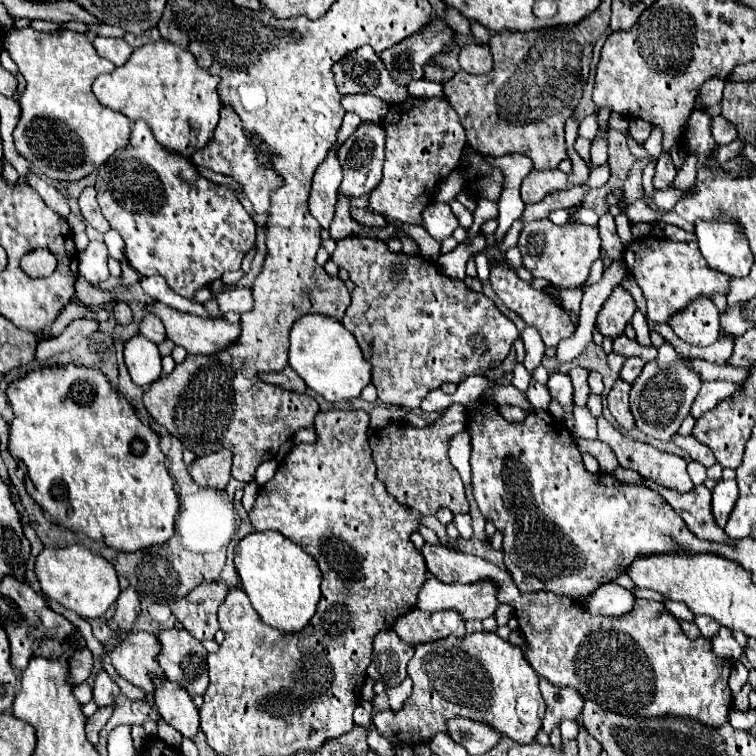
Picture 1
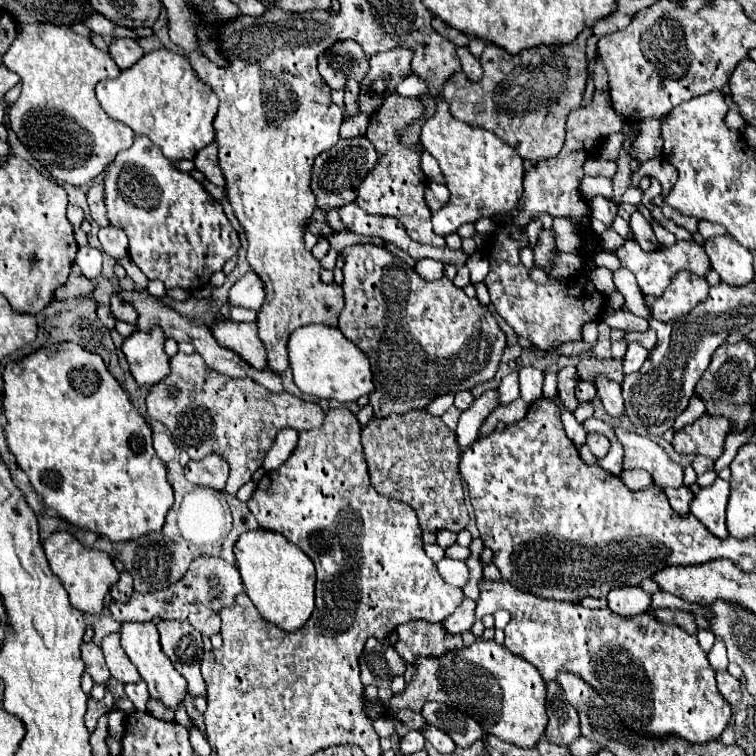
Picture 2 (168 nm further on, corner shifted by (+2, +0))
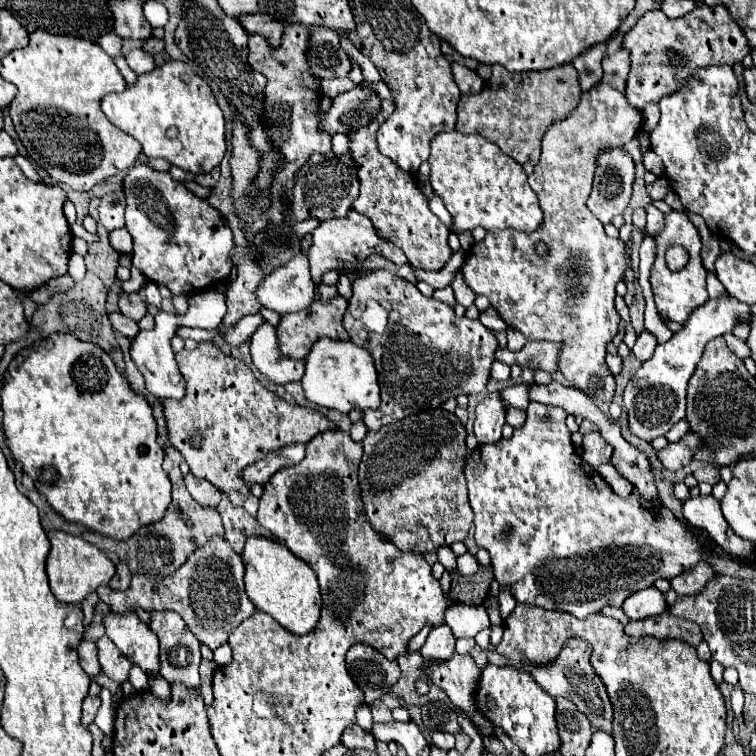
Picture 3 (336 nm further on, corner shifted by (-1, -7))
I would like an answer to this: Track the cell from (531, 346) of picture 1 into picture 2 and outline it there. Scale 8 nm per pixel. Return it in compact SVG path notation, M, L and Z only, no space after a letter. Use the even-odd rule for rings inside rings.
M522 368L522 370L518 370L518 376L520 376L522 400L526 404L532 404L532 400L540 400L544 374L538 368Z

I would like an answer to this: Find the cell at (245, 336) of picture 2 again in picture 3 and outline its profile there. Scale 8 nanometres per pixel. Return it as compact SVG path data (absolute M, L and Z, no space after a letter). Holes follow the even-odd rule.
M263 323L251 337L251 357L255 367L273 383L285 385L291 381L301 381L305 371L303 361L291 361L279 351L277 329L269 323Z

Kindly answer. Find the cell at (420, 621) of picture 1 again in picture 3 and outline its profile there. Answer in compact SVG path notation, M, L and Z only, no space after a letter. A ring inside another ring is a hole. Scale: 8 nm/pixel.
M453 655L449 661L425 665L429 679L439 685L453 705L469 715L475 727L485 735L493 737L495 727L475 707L475 687L479 681L479 669L469 655Z

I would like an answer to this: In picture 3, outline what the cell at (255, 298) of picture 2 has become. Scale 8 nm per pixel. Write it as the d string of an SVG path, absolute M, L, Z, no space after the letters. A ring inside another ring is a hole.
M297 253L287 265L271 271L257 289L257 297L263 307L281 315L307 309L315 299L315 283L311 293L309 261L303 253Z

